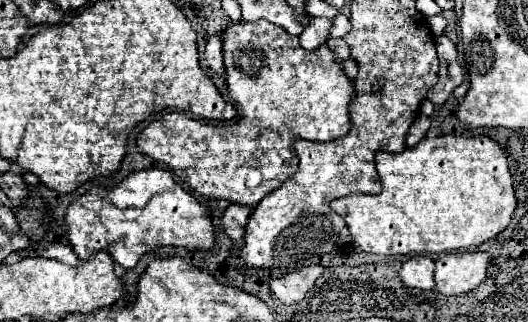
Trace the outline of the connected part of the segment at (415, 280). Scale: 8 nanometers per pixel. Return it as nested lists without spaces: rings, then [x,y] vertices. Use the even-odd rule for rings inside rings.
[[[428,255],[408,259],[400,269],[400,279],[414,289],[434,289],[434,261]]]

